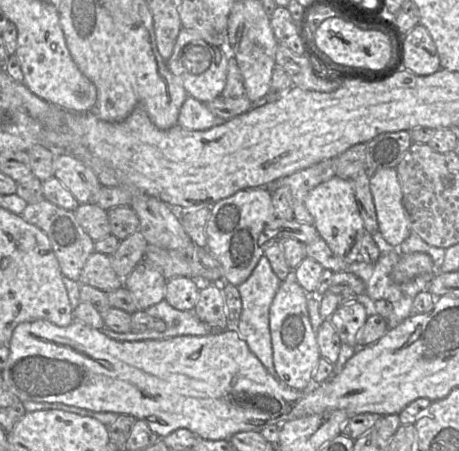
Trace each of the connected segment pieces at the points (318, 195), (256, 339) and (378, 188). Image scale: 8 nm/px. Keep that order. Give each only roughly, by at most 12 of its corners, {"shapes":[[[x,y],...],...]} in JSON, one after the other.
{"shapes":[[[351,180],[309,191],[313,226],[348,264],[363,262],[364,229]],[[262,256],[237,286],[235,331],[274,377],[269,310],[281,280]],[[398,172],[370,174],[378,231],[399,246],[411,234]]]}

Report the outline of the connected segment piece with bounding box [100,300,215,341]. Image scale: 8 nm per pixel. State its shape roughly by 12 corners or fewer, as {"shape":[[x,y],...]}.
{"shape":[[162,300],[144,311],[162,319],[165,330],[117,333],[117,341],[160,340],[215,331],[193,311],[175,309]]}

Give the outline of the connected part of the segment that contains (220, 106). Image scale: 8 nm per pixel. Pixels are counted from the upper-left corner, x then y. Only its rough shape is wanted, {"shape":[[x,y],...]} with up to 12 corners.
{"shape":[[234,57],[222,93],[206,104],[224,120],[254,106]]}

